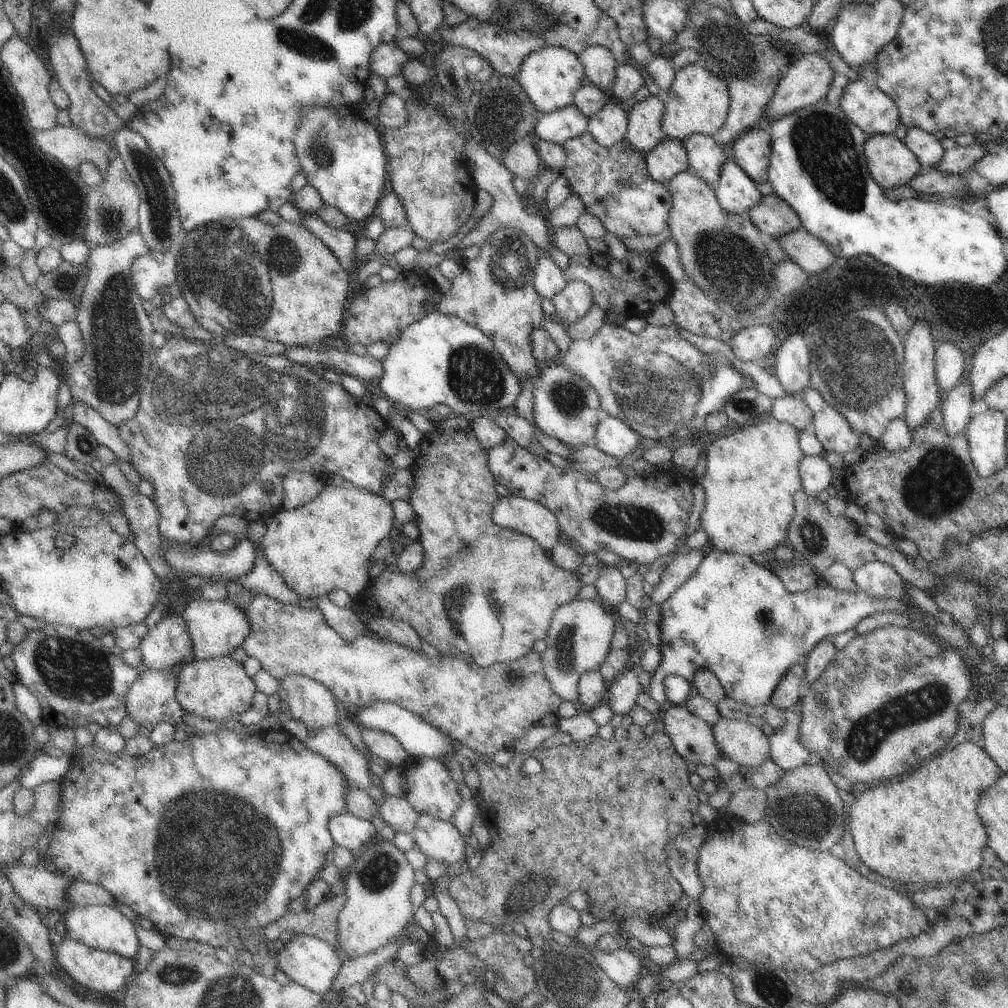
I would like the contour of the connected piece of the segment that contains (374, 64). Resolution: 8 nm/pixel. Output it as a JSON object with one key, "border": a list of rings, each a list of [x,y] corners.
{"border":[[[394,41],[379,45],[370,56],[370,74],[374,73],[390,79],[400,75],[404,64],[410,58],[414,57],[412,55],[408,56]]]}

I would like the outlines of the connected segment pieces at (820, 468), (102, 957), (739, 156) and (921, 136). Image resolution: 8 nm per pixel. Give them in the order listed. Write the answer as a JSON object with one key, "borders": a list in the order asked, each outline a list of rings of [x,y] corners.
{"borders":[[[[808,457],[800,464],[799,474],[802,478],[802,489],[809,496],[818,496],[833,484],[832,470],[828,462],[821,457]]],[[[65,938],[61,945],[55,947],[55,959],[61,970],[70,981],[76,981],[85,986],[89,993],[96,996],[114,994],[124,990],[126,980],[132,975],[133,961],[113,952],[91,948],[82,942]]],[[[754,127],[734,141],[729,154],[745,174],[756,184],[768,182],[768,166],[772,138],[766,130]]],[[[918,127],[907,128],[906,136],[901,142],[904,142],[906,147],[917,157],[921,165],[920,175],[930,172],[933,166],[942,160],[944,152],[946,152],[940,140]]]]}

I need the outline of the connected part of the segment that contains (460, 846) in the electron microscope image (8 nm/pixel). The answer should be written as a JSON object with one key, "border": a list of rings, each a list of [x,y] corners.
{"border":[[[420,815],[412,833],[416,848],[427,859],[435,859],[452,865],[465,855],[466,838],[460,835],[454,824],[431,815]]]}

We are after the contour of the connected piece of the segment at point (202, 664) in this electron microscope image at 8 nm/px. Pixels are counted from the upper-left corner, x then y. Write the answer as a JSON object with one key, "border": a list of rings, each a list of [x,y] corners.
{"border":[[[217,657],[210,659],[188,660],[177,675],[178,685],[175,698],[186,713],[209,721],[222,721],[224,719],[238,719],[252,705],[254,694],[257,692],[255,683],[244,671],[243,664],[231,657]]]}

